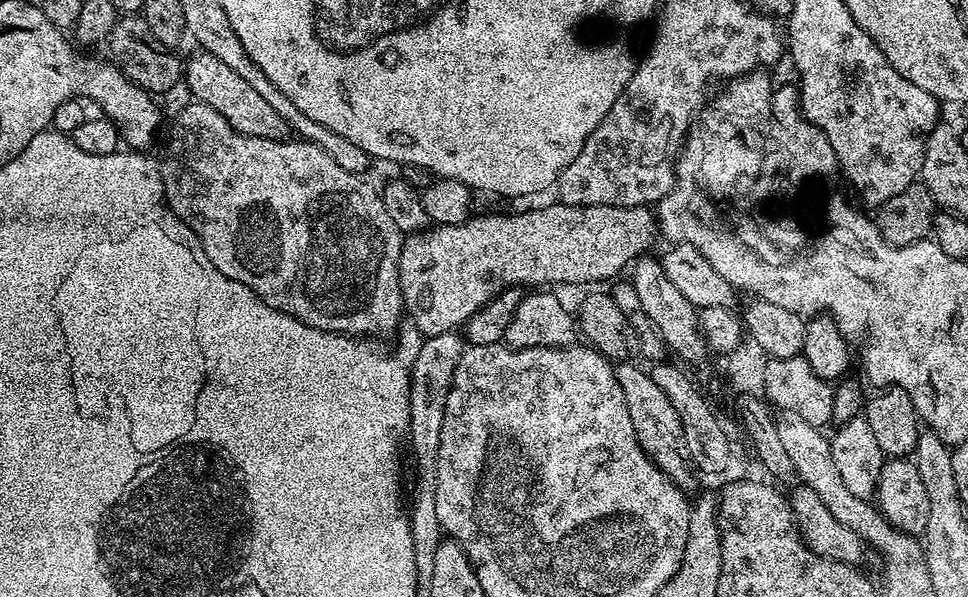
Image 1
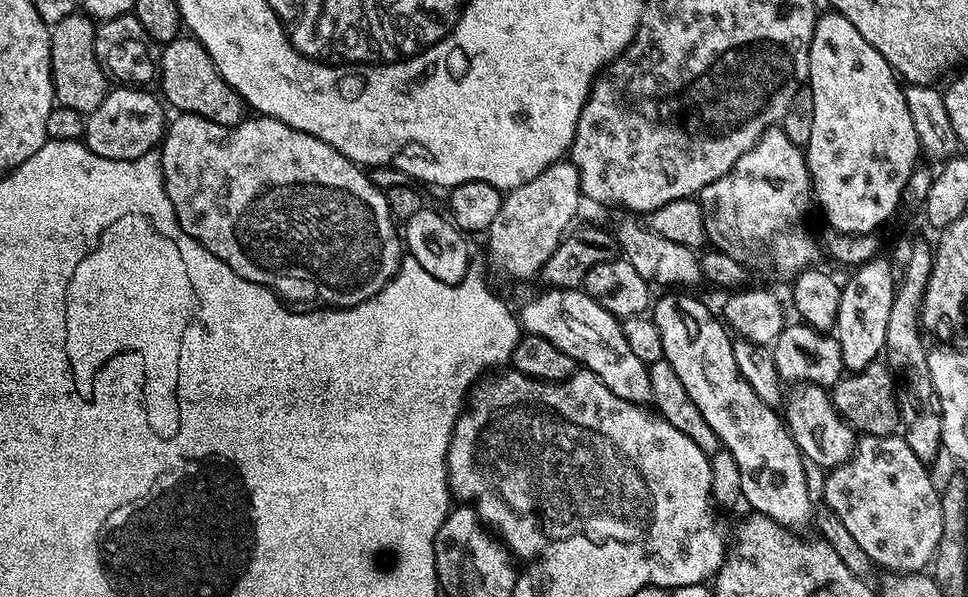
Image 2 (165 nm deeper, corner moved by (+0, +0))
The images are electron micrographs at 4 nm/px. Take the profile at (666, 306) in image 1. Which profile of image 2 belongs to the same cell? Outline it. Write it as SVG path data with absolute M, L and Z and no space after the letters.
M674 290L670 296L664 296L653 303L650 308L650 319L656 324L658 334L662 338L664 359L674 366L674 374L682 386L686 386L686 394L694 398L694 406L702 410L702 418L710 422L710 430L719 438L725 451L734 454L734 462L738 462L738 470L742 474L742 490L740 495L743 503L749 504L752 512L760 512L766 518L778 522L783 528L804 530L813 523L814 503L808 497L808 472L806 461L800 447L792 441L792 434L788 431L781 413L775 407L762 402L742 374L734 360L732 349L734 340L729 329L722 323L721 317L711 312L700 300L692 296L683 296L683 291Z

